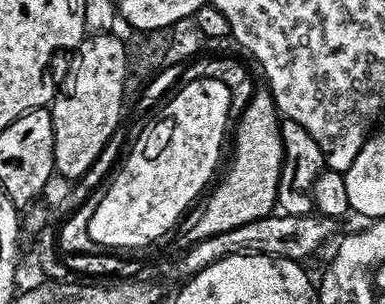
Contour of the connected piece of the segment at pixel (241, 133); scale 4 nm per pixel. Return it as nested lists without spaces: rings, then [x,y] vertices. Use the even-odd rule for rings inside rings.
[[[257,85],[252,91],[252,99],[234,122],[236,151],[232,154],[232,163],[229,164],[224,179],[217,184],[216,191],[209,196],[200,219],[185,232],[186,243],[204,241],[218,233],[250,224],[251,221],[266,217],[277,209],[276,193],[284,159],[280,120],[281,115],[272,98],[272,91],[267,85]]]

